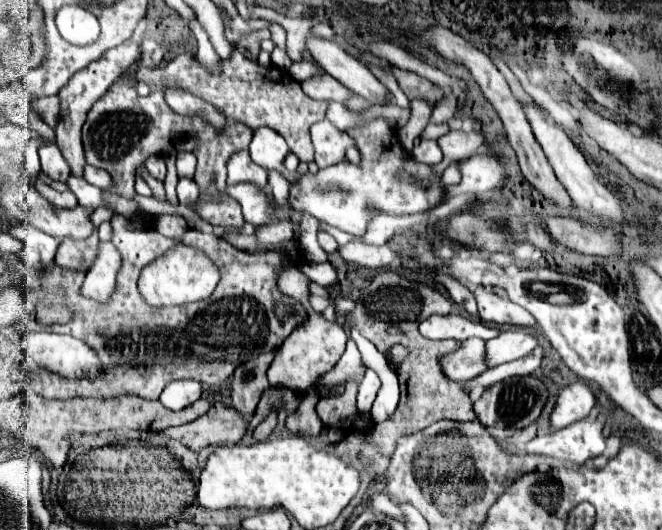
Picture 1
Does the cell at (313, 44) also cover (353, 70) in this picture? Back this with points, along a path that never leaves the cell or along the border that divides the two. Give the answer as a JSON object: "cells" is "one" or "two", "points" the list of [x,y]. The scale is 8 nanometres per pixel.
{"cells":"one","points":[[351,68]]}

